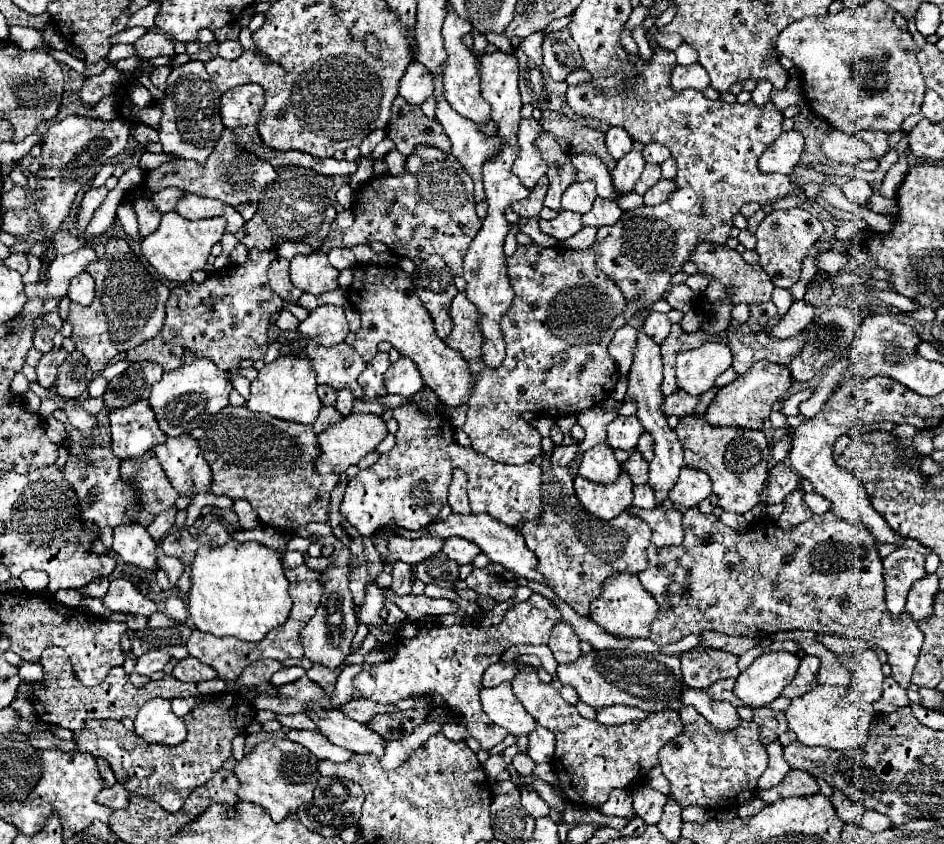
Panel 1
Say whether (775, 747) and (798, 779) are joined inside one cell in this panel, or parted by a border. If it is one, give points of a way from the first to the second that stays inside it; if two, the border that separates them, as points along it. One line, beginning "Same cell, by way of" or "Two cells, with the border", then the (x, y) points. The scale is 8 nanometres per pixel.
Two cells, with the border (757, 789), (763, 790), (780, 785), (780, 782), (782, 782), (784, 776), (787, 776), (787, 773), (791, 769)

